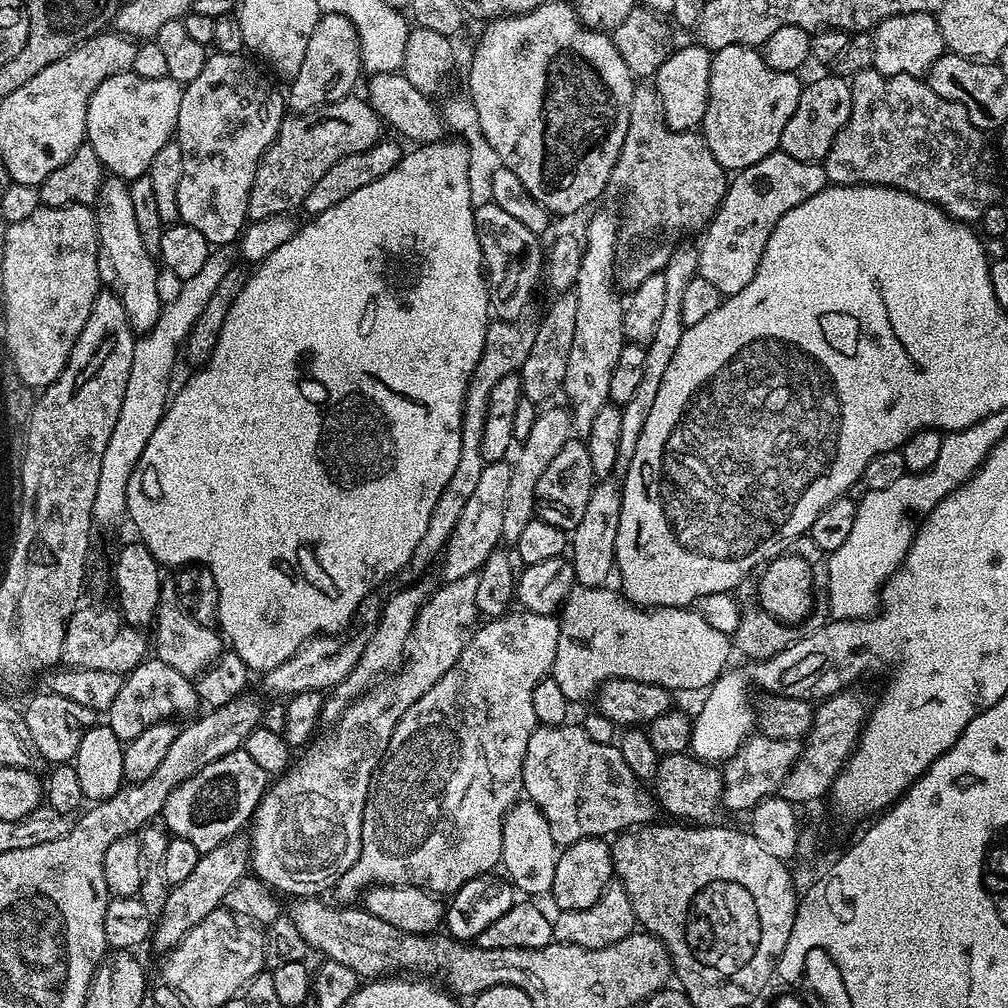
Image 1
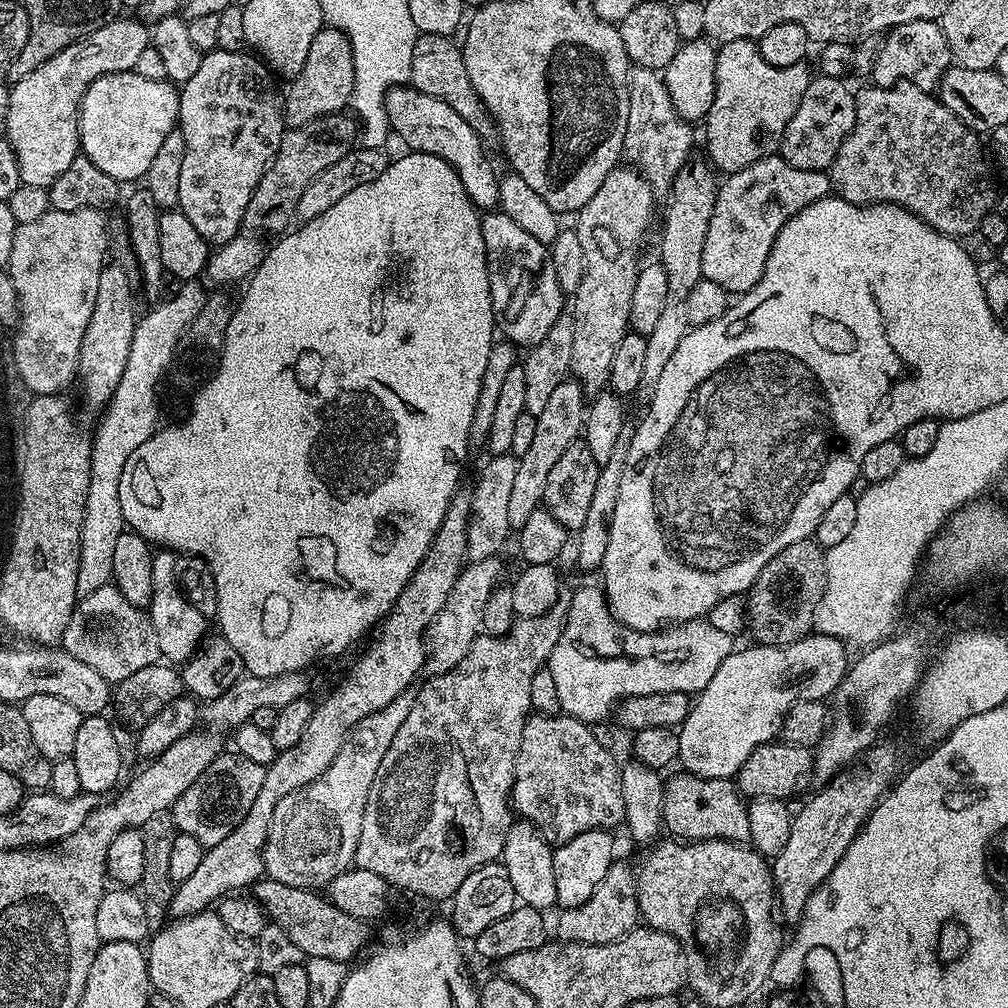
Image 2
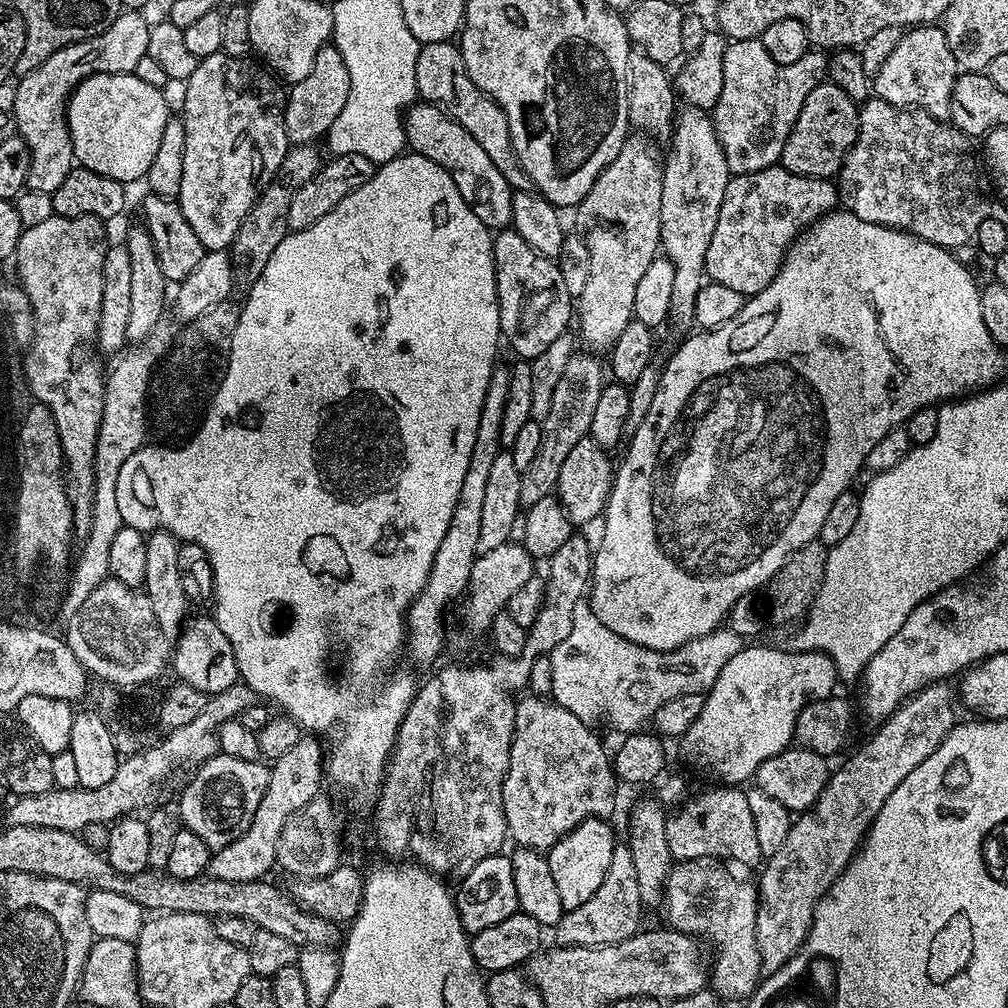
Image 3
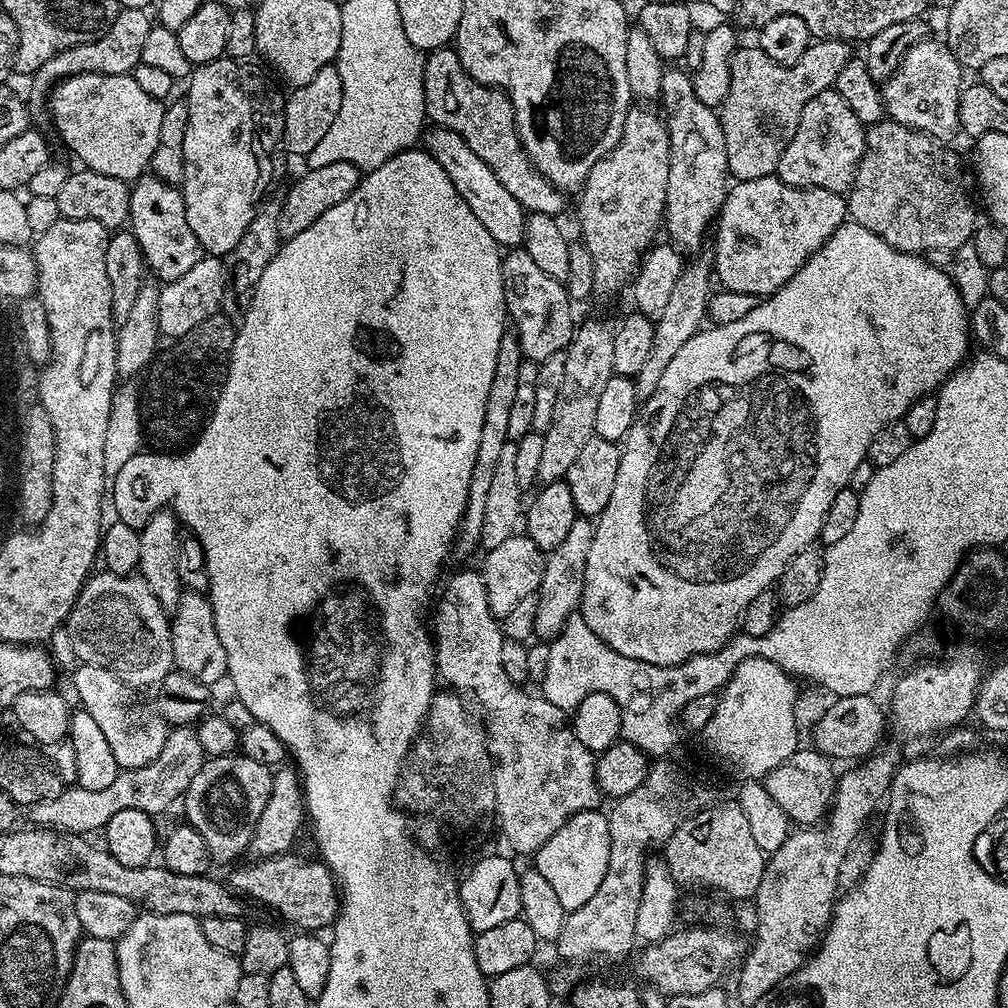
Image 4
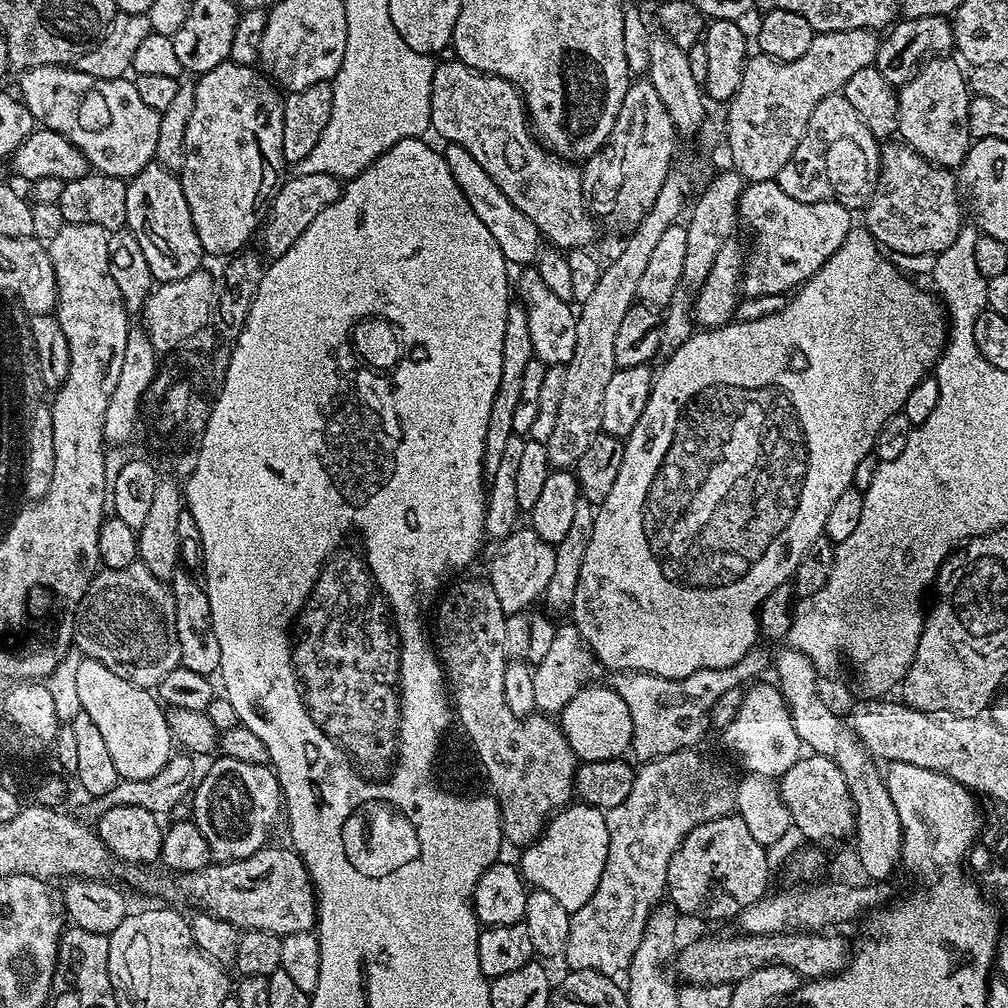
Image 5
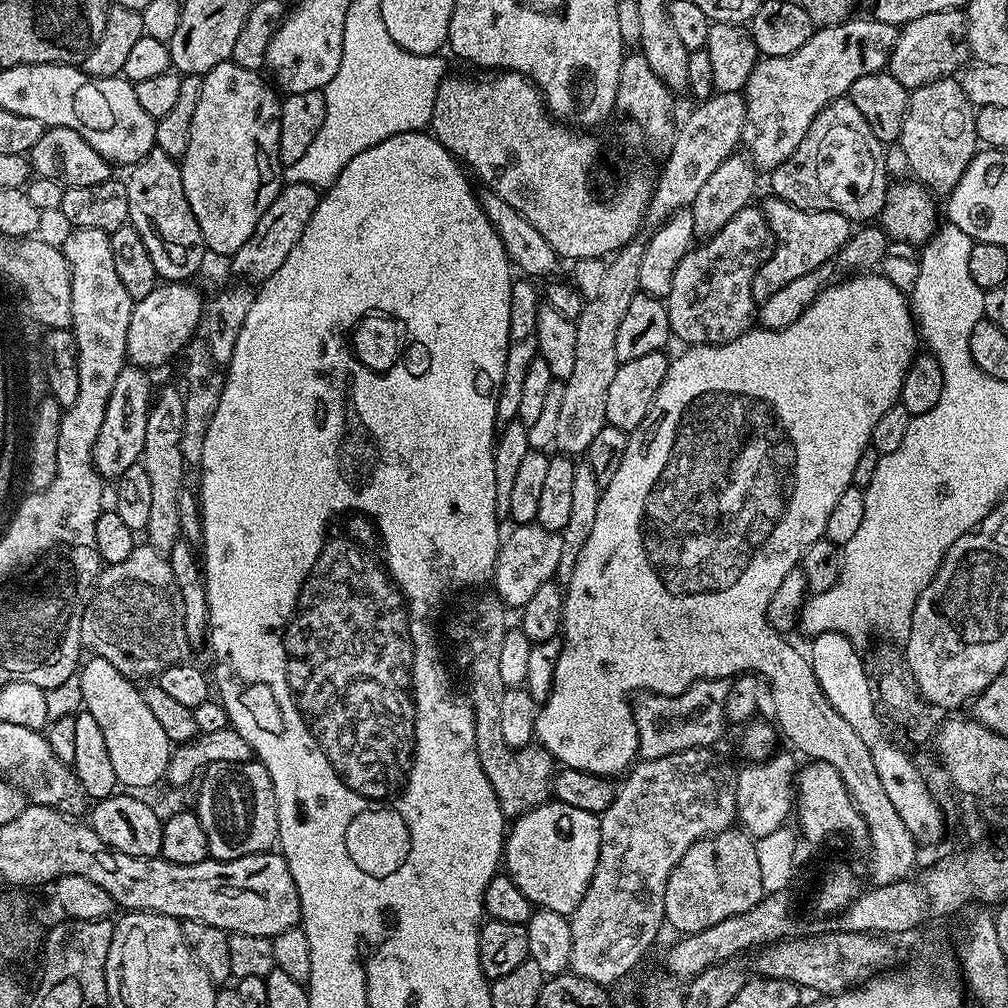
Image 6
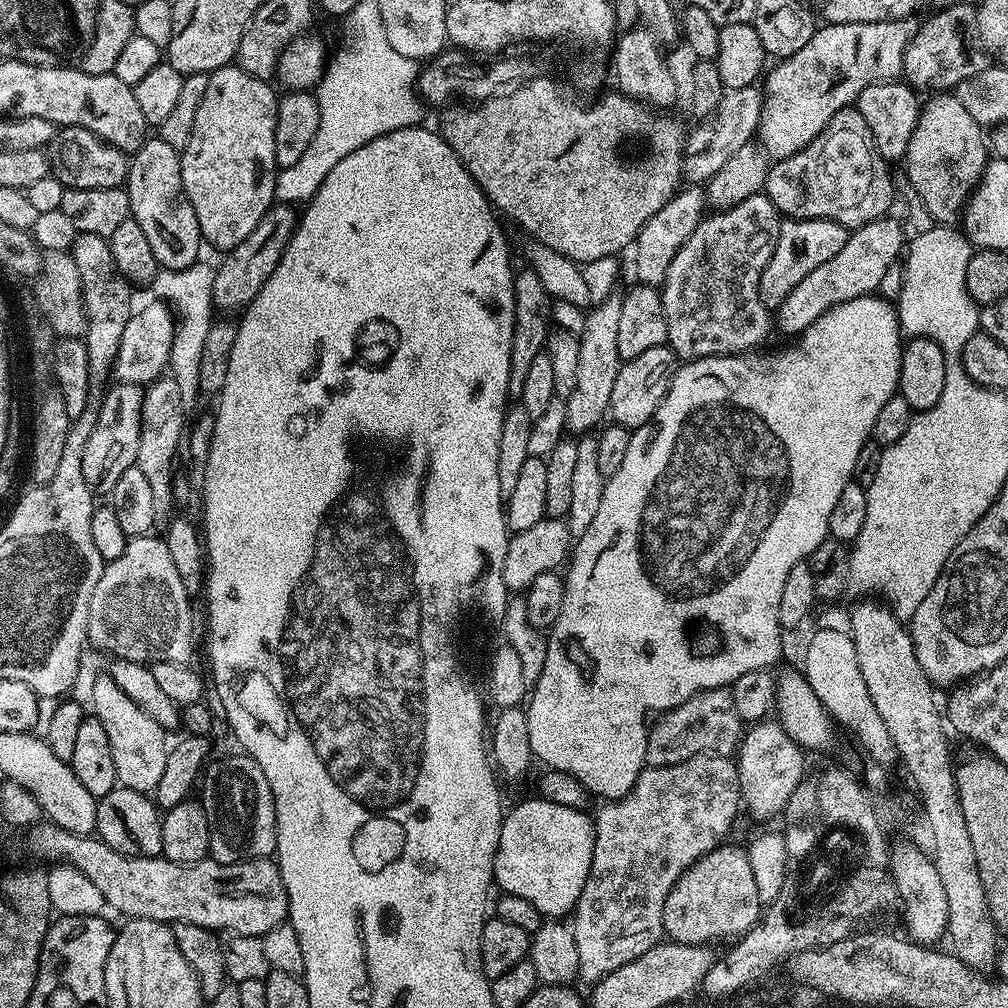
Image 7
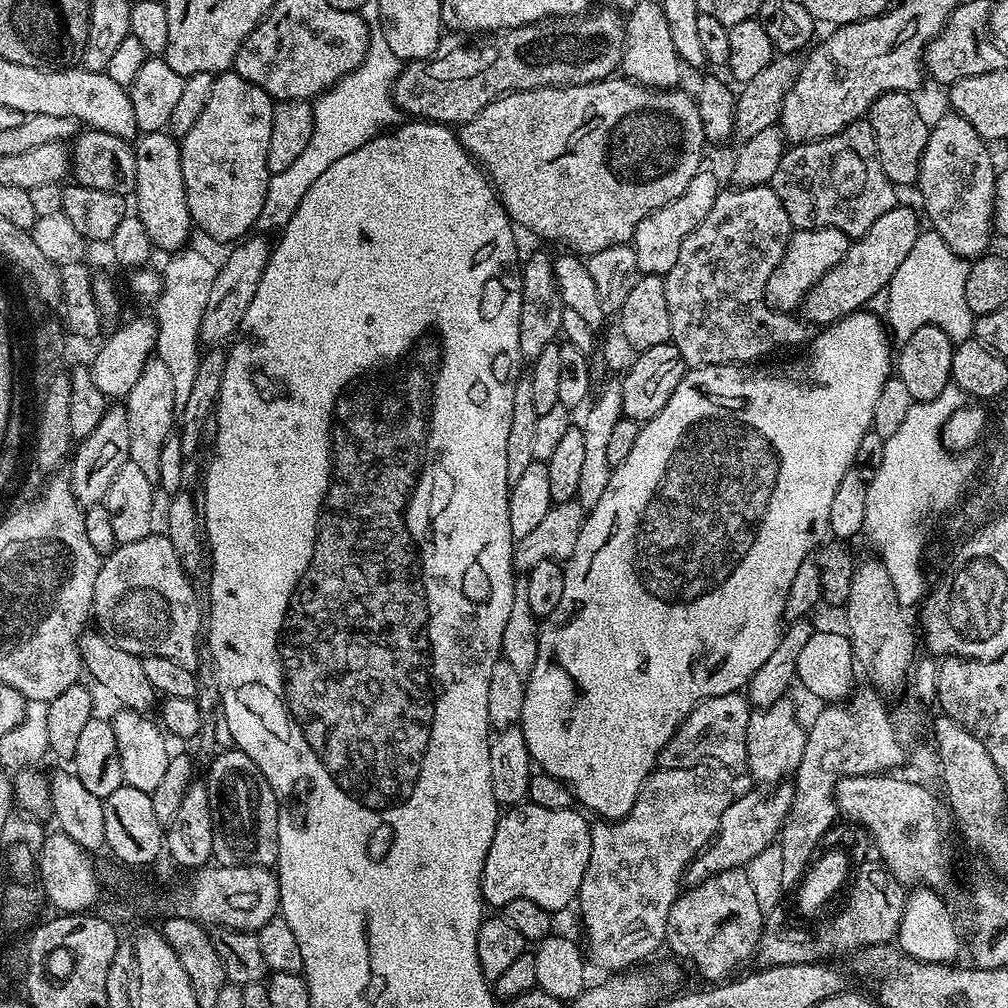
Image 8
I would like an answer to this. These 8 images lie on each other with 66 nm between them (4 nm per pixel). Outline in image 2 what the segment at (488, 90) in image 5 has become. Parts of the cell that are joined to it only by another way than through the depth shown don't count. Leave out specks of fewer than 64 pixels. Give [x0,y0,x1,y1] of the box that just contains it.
[410,34,497,141]

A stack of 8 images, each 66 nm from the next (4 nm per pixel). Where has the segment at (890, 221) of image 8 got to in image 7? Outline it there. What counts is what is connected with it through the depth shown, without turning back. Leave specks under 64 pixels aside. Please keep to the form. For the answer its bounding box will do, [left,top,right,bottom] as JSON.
[776,216,906,336]

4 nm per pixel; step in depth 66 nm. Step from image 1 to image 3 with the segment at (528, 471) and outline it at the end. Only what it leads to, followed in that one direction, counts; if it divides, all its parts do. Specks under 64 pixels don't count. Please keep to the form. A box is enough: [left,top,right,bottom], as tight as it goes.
[520,354,606,509]

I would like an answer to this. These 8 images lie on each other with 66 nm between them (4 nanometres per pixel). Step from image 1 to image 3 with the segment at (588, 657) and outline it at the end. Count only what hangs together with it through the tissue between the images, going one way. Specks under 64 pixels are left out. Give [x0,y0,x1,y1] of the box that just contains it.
[551,602,745,734]

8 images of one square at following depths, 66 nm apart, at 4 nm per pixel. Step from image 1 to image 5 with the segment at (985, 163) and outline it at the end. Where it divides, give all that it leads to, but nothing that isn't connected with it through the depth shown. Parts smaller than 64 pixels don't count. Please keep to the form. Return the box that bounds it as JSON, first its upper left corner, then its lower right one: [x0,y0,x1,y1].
[866,142,964,256]

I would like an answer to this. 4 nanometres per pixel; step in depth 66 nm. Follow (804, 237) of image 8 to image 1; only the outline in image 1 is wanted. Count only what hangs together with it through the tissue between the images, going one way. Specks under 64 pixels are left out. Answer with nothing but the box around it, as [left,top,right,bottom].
[697,150,829,298]

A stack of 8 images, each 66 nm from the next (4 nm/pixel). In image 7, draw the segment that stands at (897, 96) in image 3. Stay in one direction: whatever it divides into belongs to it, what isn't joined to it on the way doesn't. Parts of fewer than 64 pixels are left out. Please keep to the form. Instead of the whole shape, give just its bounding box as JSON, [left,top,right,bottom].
[908,94,990,226]

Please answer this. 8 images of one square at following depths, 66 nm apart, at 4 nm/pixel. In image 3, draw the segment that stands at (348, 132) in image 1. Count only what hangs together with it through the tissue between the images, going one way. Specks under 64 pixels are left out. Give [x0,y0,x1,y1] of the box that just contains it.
[230,144,322,289]

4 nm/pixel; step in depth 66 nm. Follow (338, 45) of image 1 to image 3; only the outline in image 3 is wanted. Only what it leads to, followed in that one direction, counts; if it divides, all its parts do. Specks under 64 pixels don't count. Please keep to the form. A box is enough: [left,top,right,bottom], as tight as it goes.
[284,42,350,145]

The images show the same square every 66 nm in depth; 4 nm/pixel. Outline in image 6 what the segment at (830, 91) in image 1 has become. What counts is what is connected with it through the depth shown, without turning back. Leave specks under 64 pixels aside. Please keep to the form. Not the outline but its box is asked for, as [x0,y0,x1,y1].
[771,98,890,222]

